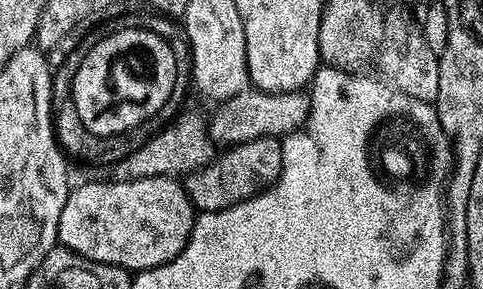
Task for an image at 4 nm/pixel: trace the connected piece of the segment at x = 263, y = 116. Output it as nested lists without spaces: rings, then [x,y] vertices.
[[[247,90],[221,101],[215,108],[218,109],[208,116],[208,131],[222,146],[243,144],[261,136],[285,138],[291,132],[301,129],[310,120],[310,98],[302,90],[297,92]]]

